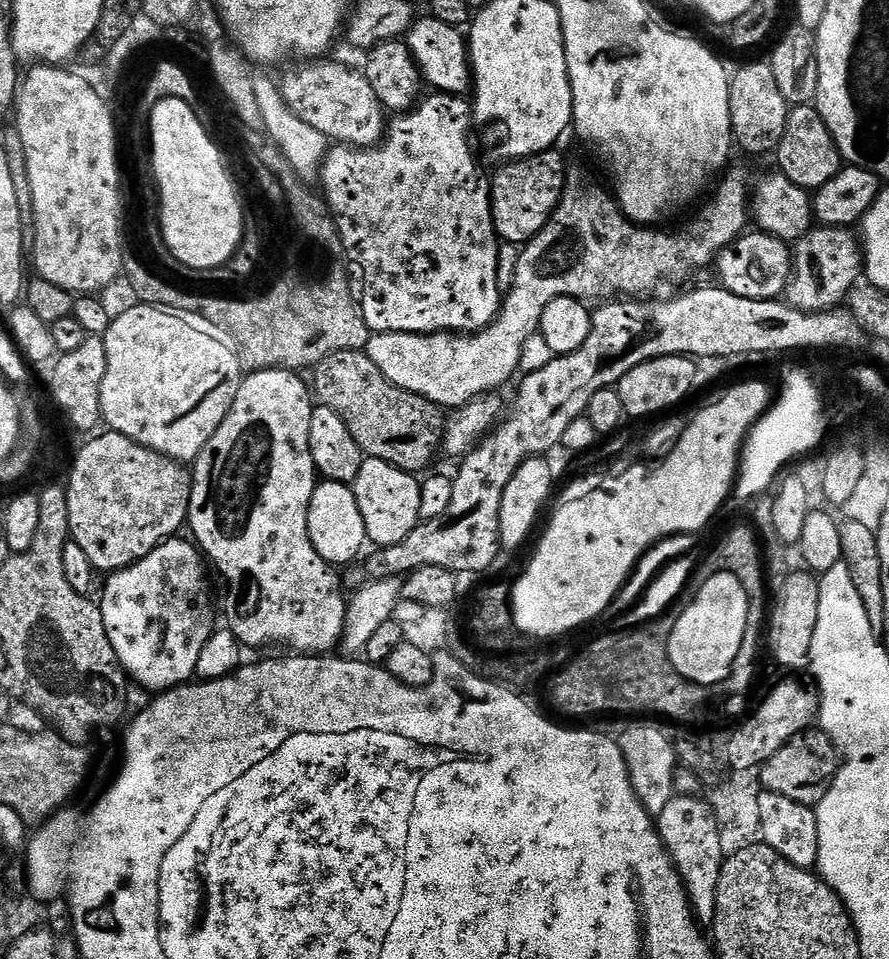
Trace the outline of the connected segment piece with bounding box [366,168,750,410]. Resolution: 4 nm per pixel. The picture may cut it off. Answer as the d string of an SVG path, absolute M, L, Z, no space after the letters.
M576 168L567 173L564 181L564 197L560 199L560 205L554 210L552 217L546 222L546 226L533 238L528 241L527 244L523 245L520 257L518 258L518 274L514 278L512 283L512 289L503 297L500 305L500 312L496 315L496 321L490 326L486 326L480 332L473 332L471 334L457 334L455 332L430 332L427 334L421 334L419 332L382 332L379 334L369 335L368 347L366 349L370 362L374 362L374 366L378 366L378 370L382 370L382 374L390 382L394 382L394 386L398 386L402 390L410 390L414 394L418 394L422 398L426 398L430 402L440 405L445 410L455 410L461 408L464 404L468 404L472 400L477 400L480 396L486 396L495 393L496 388L500 388L504 384L504 380L500 376L496 376L492 380L492 367L495 366L496 360L512 360L508 364L510 371L514 374L520 372L520 362L522 358L522 346L526 343L526 338L530 338L531 335L539 333L540 331L540 319L542 314L546 310L546 306L550 306L550 302L554 302L554 298L562 298L563 296L569 296L575 300L581 302L604 302L609 298L616 298L623 294L628 298L640 298L645 294L652 294L659 284L680 284L683 280L688 280L692 275L695 274L699 268L704 268L713 263L716 257L720 255L723 248L729 248L731 244L738 239L739 236L745 235L746 229L750 224L750 180L743 176L740 172L732 172L728 170L723 173L722 179L715 185L716 193L712 196L712 201L685 226L681 232L656 232L655 227L652 226L641 226L629 220L624 215L620 205L616 203L613 193L608 192L604 188L599 188L594 181L588 177L588 172L584 168Z

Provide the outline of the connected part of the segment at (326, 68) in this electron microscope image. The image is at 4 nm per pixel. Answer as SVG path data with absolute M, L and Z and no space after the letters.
M316 58L311 62L293 64L296 65L284 77L279 77L280 93L282 98L286 98L286 106L290 106L290 110L294 110L306 126L314 126L314 130L327 136L329 141L349 148L375 148L383 141L386 135L386 109L359 67L347 68L344 64L335 64L332 58Z

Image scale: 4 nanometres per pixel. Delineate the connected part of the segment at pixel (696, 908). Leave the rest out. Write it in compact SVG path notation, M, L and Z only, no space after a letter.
M674 795L659 814L658 827L662 842L676 864L684 888L688 891L688 900L692 903L692 914L697 924L711 926L716 920L718 878L722 874L726 859L722 850L720 820L711 803L700 796Z

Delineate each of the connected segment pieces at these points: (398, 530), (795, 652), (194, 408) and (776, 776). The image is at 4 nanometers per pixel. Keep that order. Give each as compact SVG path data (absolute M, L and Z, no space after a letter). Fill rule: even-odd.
M365 458L358 478L350 487L362 510L362 522L366 522L366 534L377 549L394 546L402 542L421 523L420 518L420 485L421 481L411 472L404 472L390 462Z
M793 571L786 578L786 582L775 593L776 604L771 605L770 619L766 624L766 648L772 651L772 656L784 668L789 668L789 673L800 674L812 663L812 647L814 646L814 630L818 630L819 602L820 602L820 581L811 571Z
M136 302L133 305L133 308L126 309L121 316L119 314L113 315L111 326L104 331L106 378L102 378L102 414L100 415L100 419L111 431L122 434L126 438L130 438L134 442L138 442L158 454L169 456L171 460L195 462L202 454L206 442L210 442L210 438L214 438L218 426L222 426L226 414L234 406L234 398L238 394L242 379L240 360L236 356L236 351L225 343L219 335L213 334L211 331L208 331L208 333L203 332L200 328L195 328L188 321L191 319L185 318L183 315L177 314L167 308L155 308L153 304Z
M809 730L790 738L770 759L759 767L759 787L765 792L782 794L799 804L815 806L830 790L842 763L836 745L822 730Z

